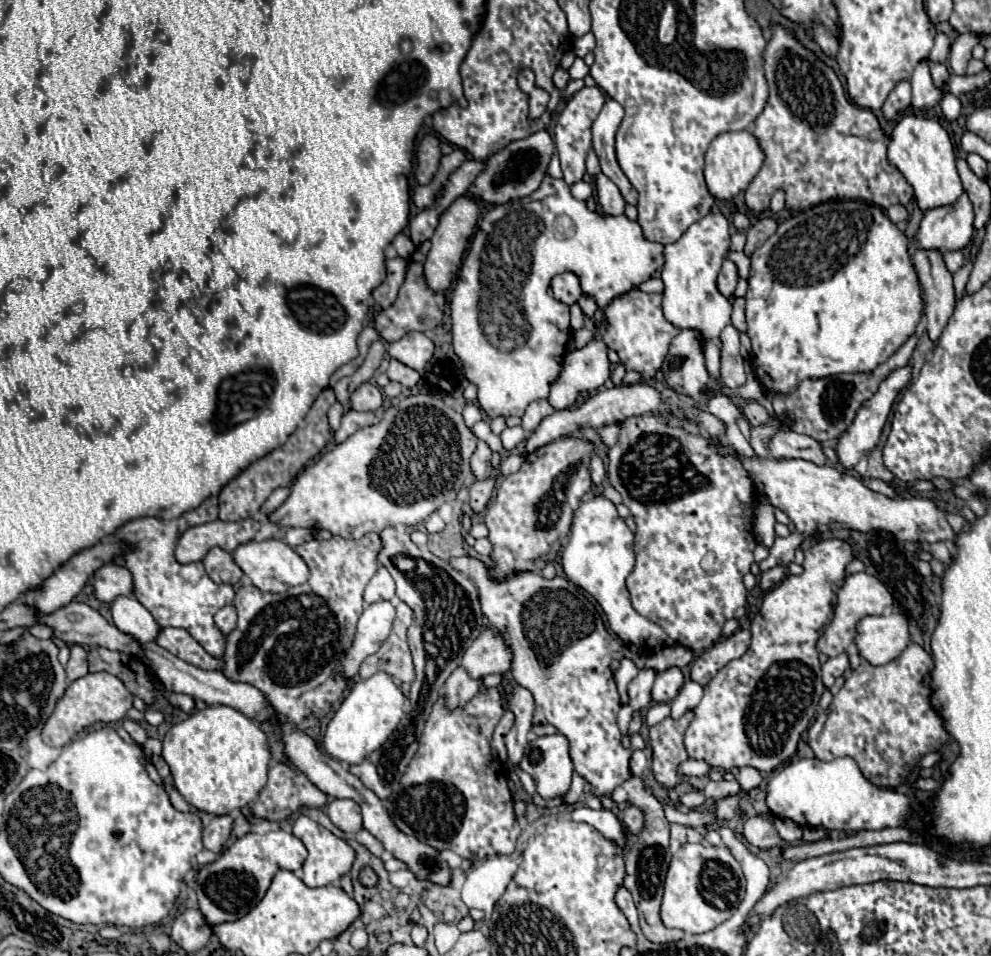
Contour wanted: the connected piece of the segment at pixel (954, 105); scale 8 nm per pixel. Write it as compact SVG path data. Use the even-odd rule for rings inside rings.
M948 96L946 100L940 102L940 108L942 108L942 114L948 122L954 122L958 116L960 116L960 110L962 110L962 102L960 98L956 96Z

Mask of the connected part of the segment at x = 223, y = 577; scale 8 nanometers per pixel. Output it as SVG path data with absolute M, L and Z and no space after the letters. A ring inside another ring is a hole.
M212 548L204 560L202 560L208 576L214 580L214 582L226 582L226 584L238 584L240 578L242 578L242 570L240 566L234 562L232 554L222 550L222 548Z

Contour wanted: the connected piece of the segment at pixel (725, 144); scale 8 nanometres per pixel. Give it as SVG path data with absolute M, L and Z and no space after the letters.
M740 130L740 132L722 132L718 134L708 150L706 150L706 168L704 168L704 176L706 176L706 184L708 190L714 198L722 198L728 200L732 196L736 196L738 192L742 192L752 178L758 174L760 166L764 164L764 150L760 148L758 140L754 134L750 134L748 130Z

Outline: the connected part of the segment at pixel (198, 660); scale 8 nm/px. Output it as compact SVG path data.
M162 628L154 642L196 668L202 668L202 670L222 670L224 668L224 660L210 656L184 628Z

